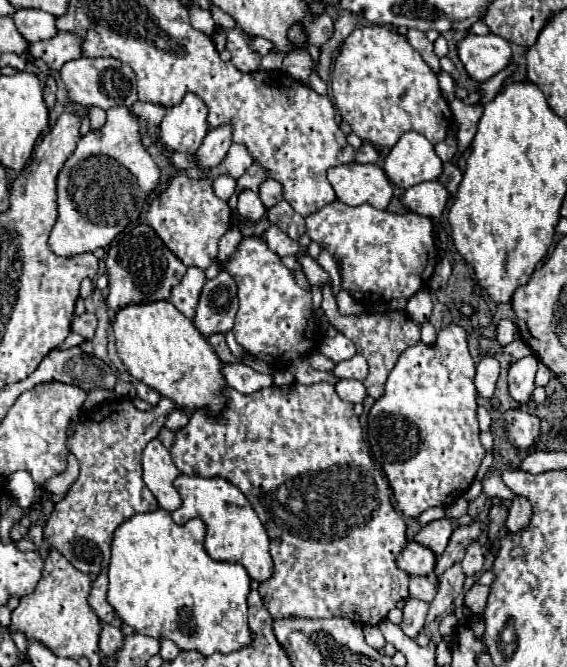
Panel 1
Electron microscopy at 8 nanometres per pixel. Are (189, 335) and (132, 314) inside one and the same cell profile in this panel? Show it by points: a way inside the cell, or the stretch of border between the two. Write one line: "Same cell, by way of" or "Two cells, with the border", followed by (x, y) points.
Same cell, by way of (141, 328)

